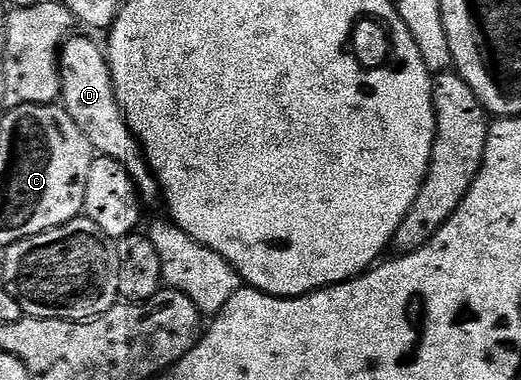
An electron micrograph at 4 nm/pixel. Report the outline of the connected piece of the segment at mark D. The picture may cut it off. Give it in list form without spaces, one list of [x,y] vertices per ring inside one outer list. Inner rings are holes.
[[[75,33],[59,48],[59,94],[61,106],[73,117],[73,125],[85,133],[92,152],[109,157],[129,173],[142,206],[151,207],[161,199],[161,188],[147,164],[143,147],[129,129],[113,85],[111,70],[107,64],[104,48],[91,39]]]

